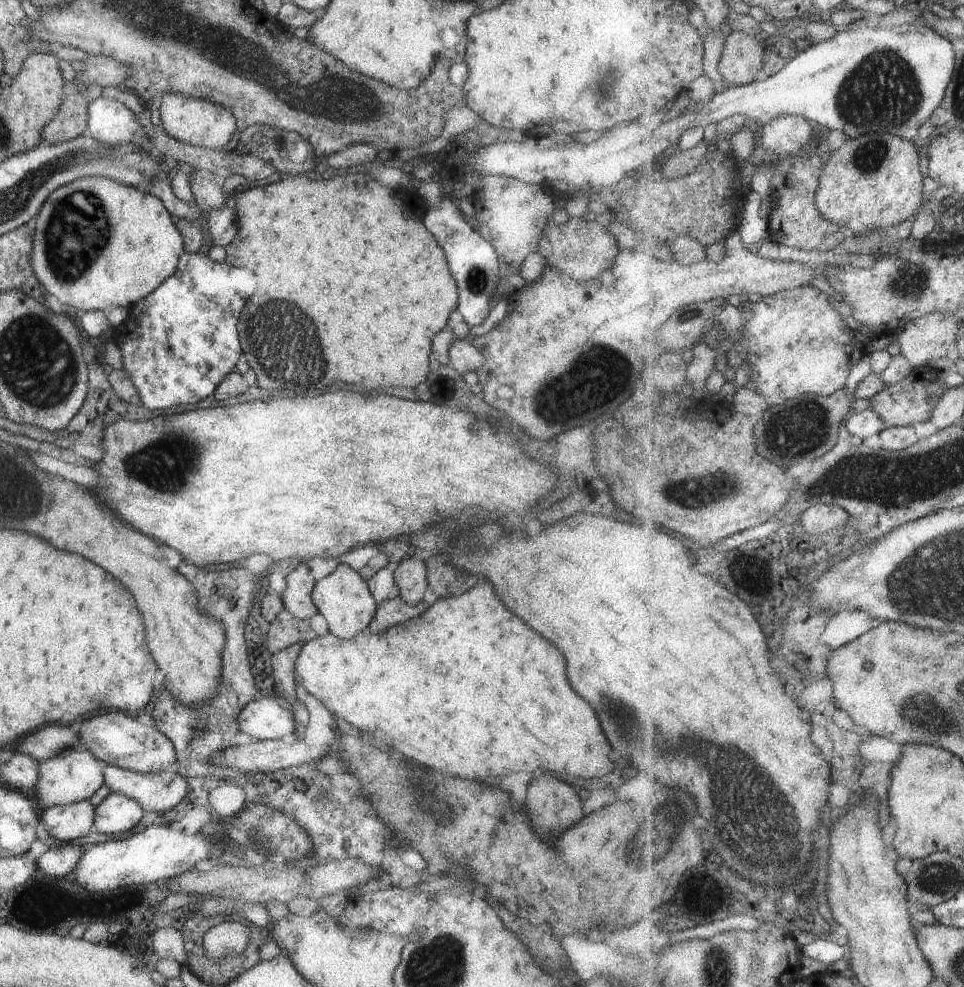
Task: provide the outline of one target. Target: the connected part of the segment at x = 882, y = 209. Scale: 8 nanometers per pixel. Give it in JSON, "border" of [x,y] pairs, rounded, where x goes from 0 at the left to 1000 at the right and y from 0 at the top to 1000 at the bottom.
{"border":[[[908,134],[879,140],[871,150],[861,152],[846,199],[850,215],[864,227],[883,232],[886,238],[919,234],[954,214],[957,207],[957,180],[953,172],[956,145]]]}

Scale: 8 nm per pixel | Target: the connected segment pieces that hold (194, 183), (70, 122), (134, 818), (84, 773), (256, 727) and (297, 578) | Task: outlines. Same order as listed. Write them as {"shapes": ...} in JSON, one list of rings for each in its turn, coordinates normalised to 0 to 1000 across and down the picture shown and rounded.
{"shapes":[[[[200,171],[196,181],[196,190],[206,213],[213,215],[215,211],[229,211],[229,207],[233,205],[233,197],[228,181],[209,171]]],[[[70,91],[61,112],[45,126],[40,146],[61,146],[87,136],[90,131],[90,105],[87,94]]],[[[113,803],[98,818],[96,841],[104,845],[134,843],[149,825],[139,810],[122,803]]],[[[89,759],[71,760],[66,765],[57,765],[43,771],[39,775],[35,795],[39,821],[43,823],[55,816],[67,816],[92,811],[96,803],[107,795],[105,780],[109,773],[99,769]]],[[[286,705],[256,711],[244,732],[252,744],[267,750],[289,749],[306,740],[302,720]]],[[[310,570],[304,580],[296,585],[296,598],[290,608],[295,618],[308,628],[325,625],[329,618],[323,607],[326,589],[314,570]]]]}

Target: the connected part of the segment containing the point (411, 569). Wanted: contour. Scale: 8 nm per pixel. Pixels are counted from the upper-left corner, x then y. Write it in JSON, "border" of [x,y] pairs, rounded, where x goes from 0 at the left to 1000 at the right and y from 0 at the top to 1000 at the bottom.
{"border":[[[421,563],[409,576],[408,587],[413,595],[413,604],[422,613],[430,613],[438,609],[444,593],[442,572],[437,567]]]}

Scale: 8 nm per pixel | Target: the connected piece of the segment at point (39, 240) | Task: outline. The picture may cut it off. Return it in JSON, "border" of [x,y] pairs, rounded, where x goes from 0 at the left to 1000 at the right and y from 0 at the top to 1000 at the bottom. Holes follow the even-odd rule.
{"border":[[[87,179],[61,188],[49,199],[33,226],[35,231],[33,242],[31,243],[30,272],[34,276],[34,282],[44,290],[45,297],[49,296],[51,299],[56,300],[63,308],[75,312],[78,319],[88,315],[107,315],[112,311],[123,310],[126,312],[133,312],[136,308],[140,308],[144,302],[148,302],[155,296],[159,296],[165,288],[169,287],[169,284],[172,284],[182,276],[186,259],[190,255],[189,242],[180,229],[180,223],[175,219],[165,201],[158,199],[149,191],[131,188],[109,179]],[[88,237],[109,237],[109,239],[103,239],[99,243],[99,247],[96,247],[94,241],[92,243],[88,241]]]}

